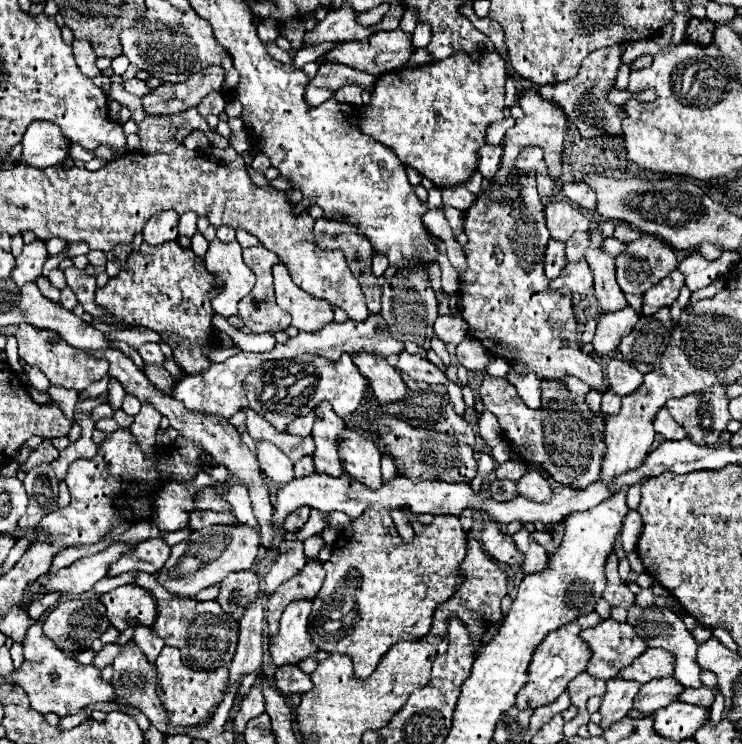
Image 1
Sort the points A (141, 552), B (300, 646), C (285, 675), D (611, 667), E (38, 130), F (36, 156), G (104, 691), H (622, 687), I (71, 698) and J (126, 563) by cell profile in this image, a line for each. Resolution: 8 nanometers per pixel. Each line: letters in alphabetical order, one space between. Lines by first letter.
A J
B
C
D
E F
G I
H

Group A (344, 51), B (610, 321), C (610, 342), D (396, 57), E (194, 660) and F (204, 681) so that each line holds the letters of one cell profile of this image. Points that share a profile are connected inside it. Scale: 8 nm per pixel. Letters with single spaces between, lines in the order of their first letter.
A D
B C
E
F

